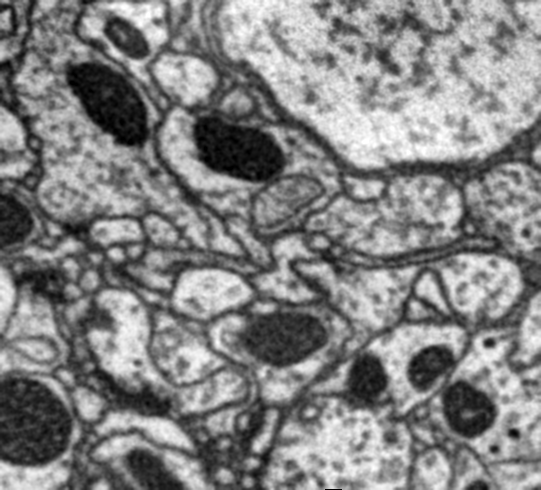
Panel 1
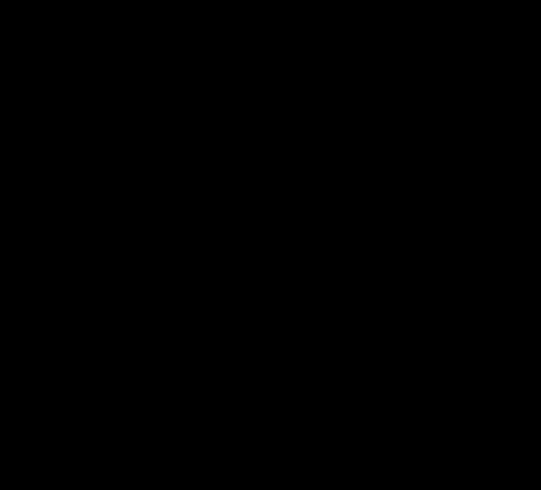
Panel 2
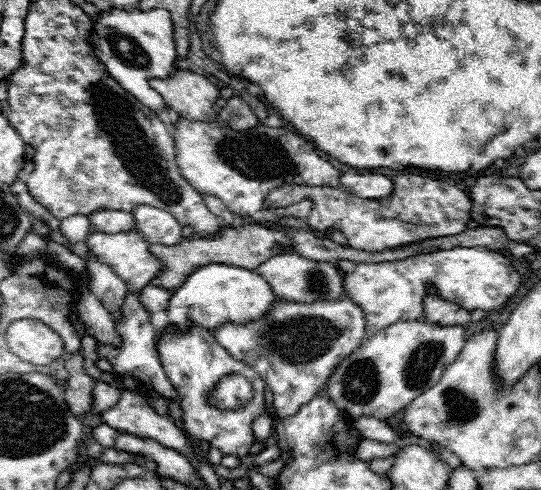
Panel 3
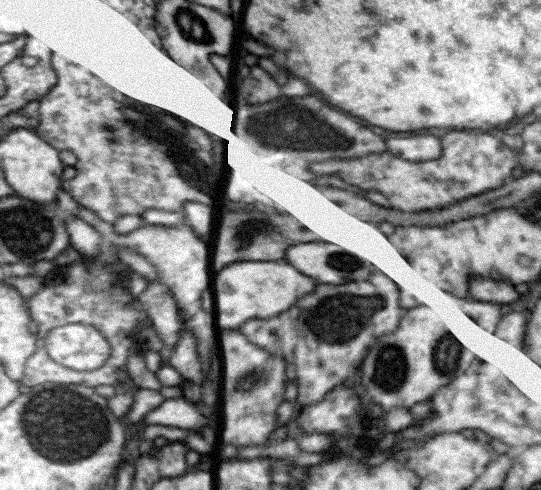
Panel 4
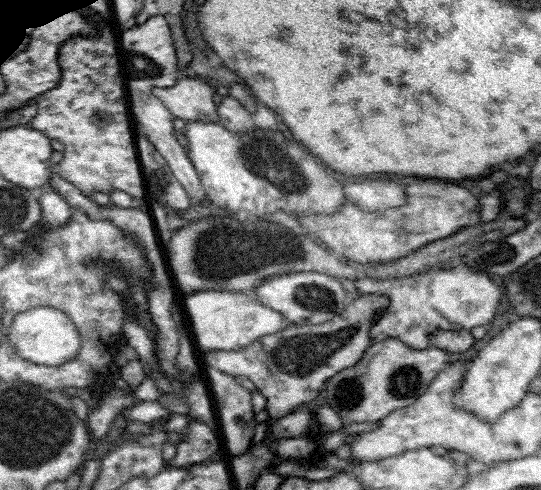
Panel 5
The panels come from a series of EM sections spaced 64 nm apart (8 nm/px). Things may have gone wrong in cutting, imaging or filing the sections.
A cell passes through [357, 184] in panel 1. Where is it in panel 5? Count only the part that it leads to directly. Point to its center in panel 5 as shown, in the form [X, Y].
[377, 195]

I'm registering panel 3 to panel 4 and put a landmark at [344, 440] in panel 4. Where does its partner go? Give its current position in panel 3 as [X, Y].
[319, 446]

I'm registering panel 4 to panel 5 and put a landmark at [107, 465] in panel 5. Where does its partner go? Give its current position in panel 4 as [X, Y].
[138, 465]

